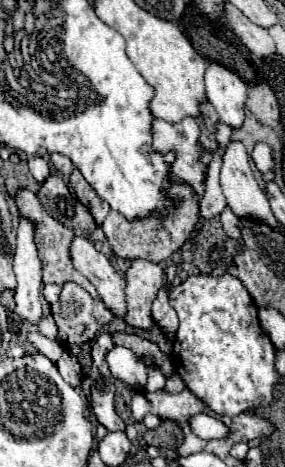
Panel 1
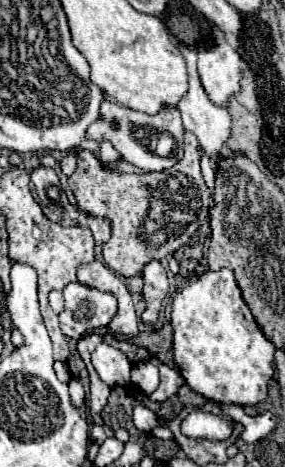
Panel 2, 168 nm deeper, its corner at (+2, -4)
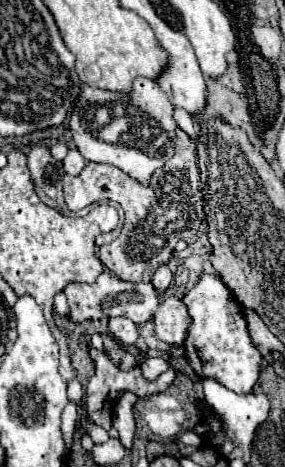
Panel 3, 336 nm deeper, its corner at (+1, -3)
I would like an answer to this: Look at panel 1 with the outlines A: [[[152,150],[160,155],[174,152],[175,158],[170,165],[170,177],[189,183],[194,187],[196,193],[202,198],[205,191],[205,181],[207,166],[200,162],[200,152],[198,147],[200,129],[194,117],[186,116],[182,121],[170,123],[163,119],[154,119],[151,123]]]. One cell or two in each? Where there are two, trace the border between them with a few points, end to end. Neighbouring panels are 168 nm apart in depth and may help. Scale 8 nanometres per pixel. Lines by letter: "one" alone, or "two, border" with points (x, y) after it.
A: one

